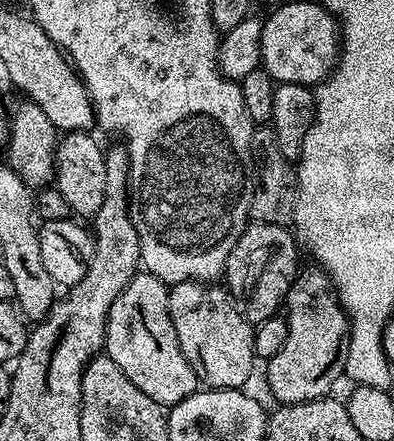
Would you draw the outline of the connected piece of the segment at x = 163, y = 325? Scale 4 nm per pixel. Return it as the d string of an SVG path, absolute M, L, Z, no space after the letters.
M135 275L124 293L116 297L108 313L104 351L112 361L116 361L116 365L120 365L124 377L128 377L128 381L132 381L140 393L152 397L152 401L159 403L163 409L174 407L184 401L184 397L199 390L198 374L192 365L188 365L172 325L167 284L161 283L155 275Z

